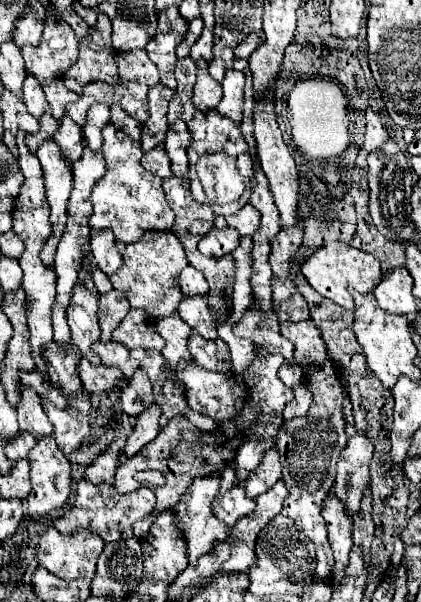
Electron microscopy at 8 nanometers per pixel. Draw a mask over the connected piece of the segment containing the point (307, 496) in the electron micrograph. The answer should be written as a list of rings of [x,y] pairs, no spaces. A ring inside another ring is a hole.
[[[331,366],[319,368],[319,372],[305,372],[303,386],[309,388],[313,394],[313,402],[307,416],[287,420],[275,436],[275,446],[283,460],[283,480],[291,494],[285,500],[283,514],[295,520],[295,524],[305,532],[305,536],[311,538],[311,542],[315,544],[315,550],[317,550],[315,578],[329,580],[329,574],[333,568],[333,552],[327,540],[327,530],[323,524],[321,510],[323,510],[323,500],[327,498],[327,494],[335,484],[337,458],[341,450],[347,446],[347,434],[345,434],[347,424],[341,412],[345,394]]]

